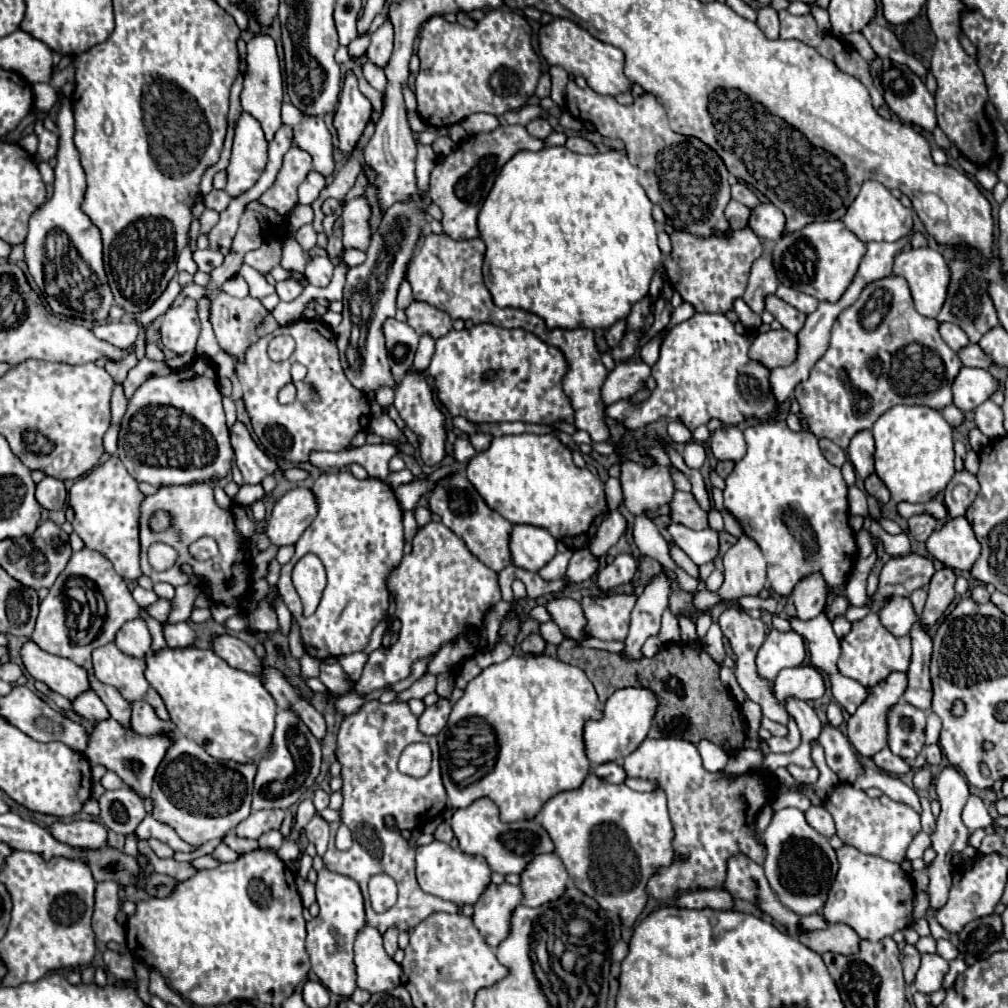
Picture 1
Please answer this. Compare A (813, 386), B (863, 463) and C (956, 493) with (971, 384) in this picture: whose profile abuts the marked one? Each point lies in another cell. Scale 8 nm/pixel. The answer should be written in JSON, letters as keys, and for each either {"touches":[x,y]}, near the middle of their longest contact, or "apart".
{"A":{"touches":[952,384]},"B":"apart","C":"apart"}

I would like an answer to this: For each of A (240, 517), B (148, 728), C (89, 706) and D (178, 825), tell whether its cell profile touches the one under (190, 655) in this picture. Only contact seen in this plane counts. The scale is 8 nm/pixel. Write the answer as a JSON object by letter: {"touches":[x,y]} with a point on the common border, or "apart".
{"A":"apart","B":{"touches":[174,725]},"C":"apart","D":{"touches":[211,755]}}

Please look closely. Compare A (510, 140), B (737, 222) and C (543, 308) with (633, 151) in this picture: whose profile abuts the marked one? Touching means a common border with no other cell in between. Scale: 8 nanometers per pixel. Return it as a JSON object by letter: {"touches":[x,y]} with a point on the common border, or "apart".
{"A":"apart","B":{"touches":[725,217]},"C":{"touches":[638,178]}}

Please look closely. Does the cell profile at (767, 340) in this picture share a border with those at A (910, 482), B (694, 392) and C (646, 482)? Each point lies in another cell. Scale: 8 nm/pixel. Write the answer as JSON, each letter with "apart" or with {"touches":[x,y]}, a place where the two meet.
{"A":"apart","B":{"touches":[755,359]},"C":"apart"}

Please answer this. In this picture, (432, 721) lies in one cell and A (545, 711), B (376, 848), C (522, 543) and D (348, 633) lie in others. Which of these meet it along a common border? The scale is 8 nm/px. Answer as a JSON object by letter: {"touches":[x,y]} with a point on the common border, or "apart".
{"A":{"touches":[447,719]},"B":{"touches":[423,733]},"C":"apart","D":"apart"}

